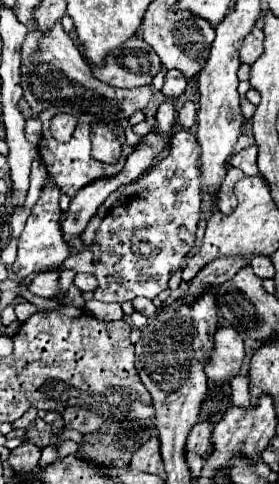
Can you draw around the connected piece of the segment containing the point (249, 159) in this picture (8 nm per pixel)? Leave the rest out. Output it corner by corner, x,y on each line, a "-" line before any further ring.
250,146
250,148
242,150
232,160
232,166
240,168
244,172
244,176
256,176
258,174
258,166
256,166
256,146

